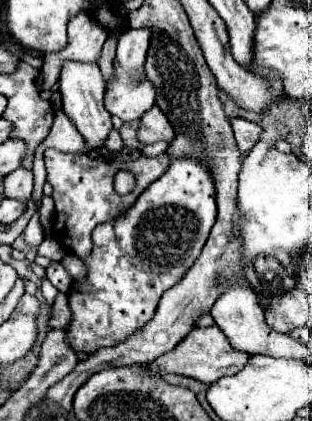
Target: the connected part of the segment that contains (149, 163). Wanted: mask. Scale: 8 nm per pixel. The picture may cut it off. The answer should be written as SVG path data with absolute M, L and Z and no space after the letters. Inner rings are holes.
M45 150L45 168L47 168L47 182L53 186L53 196L55 196L55 234L59 242L73 252L79 258L87 258L91 254L93 242L91 242L91 232L95 226L103 222L113 222L119 214L123 214L127 208L135 204L139 194L155 182L167 168L169 168L169 154L159 154L159 156L145 156L141 154L137 160L97 160L91 158L89 154L65 154L59 150ZM127 170L135 176L137 184L133 192L127 196L121 196L113 188L115 174Z

